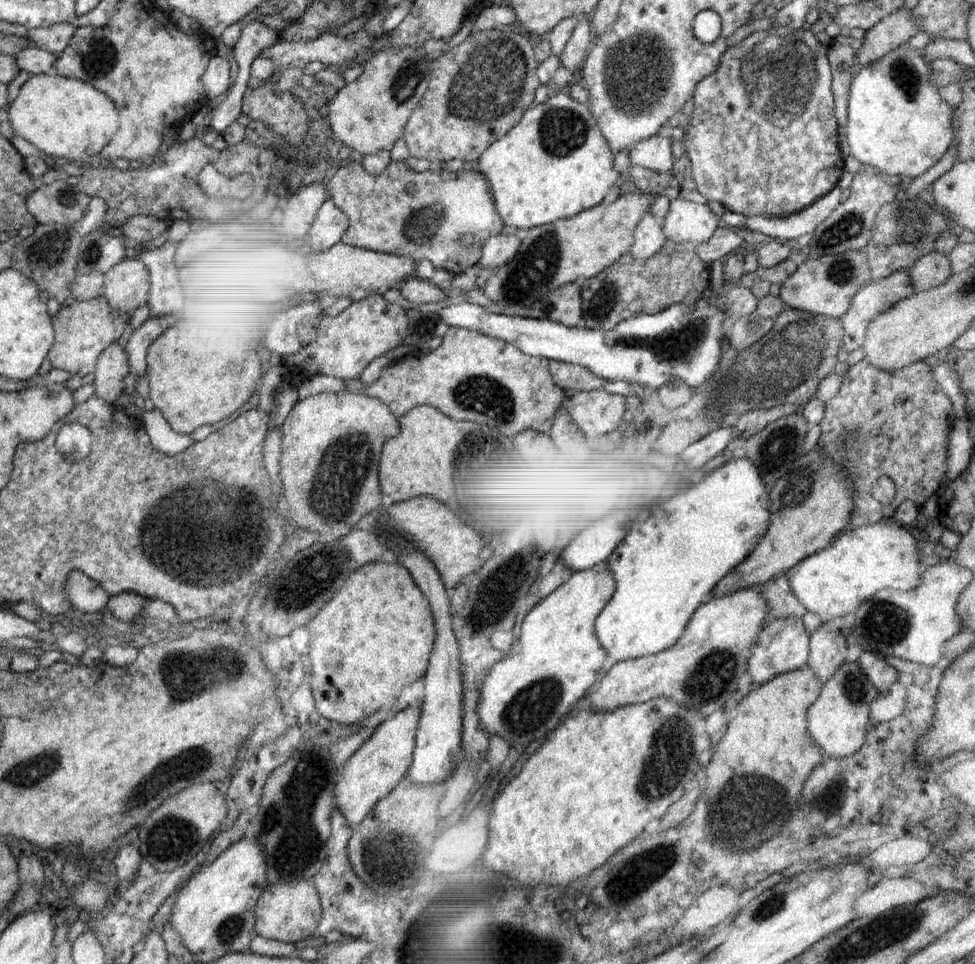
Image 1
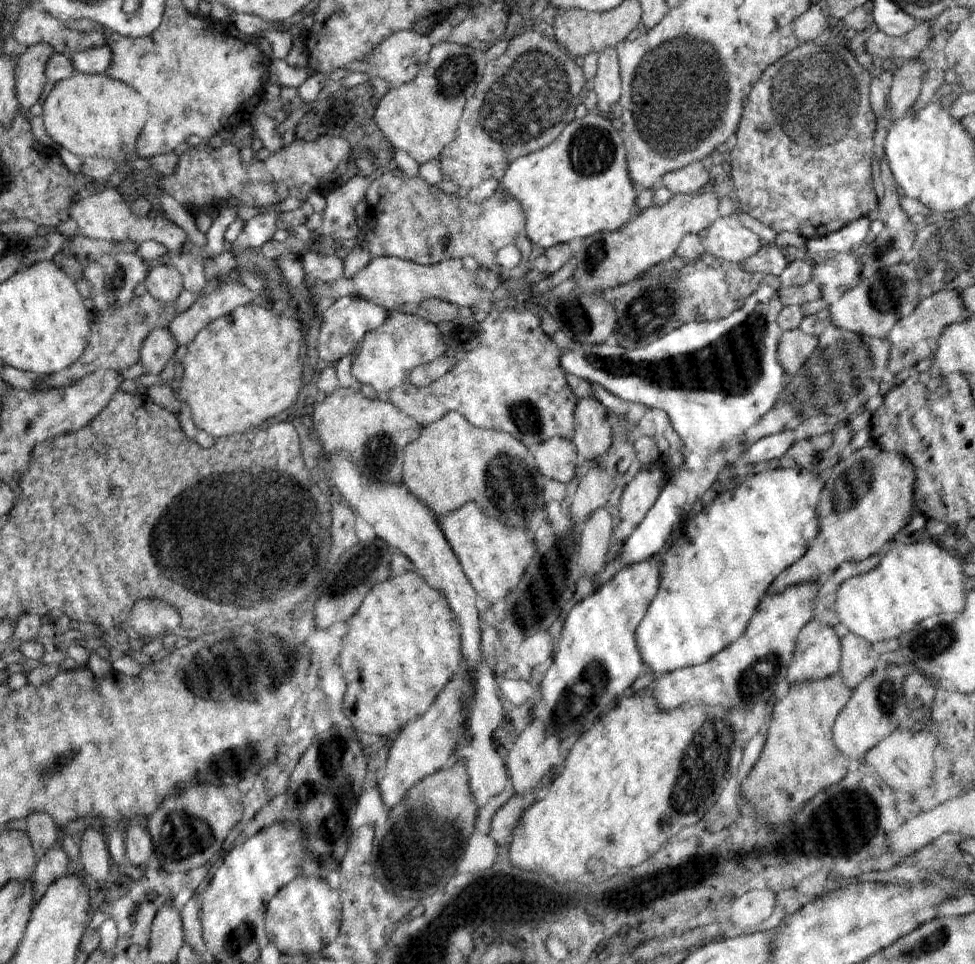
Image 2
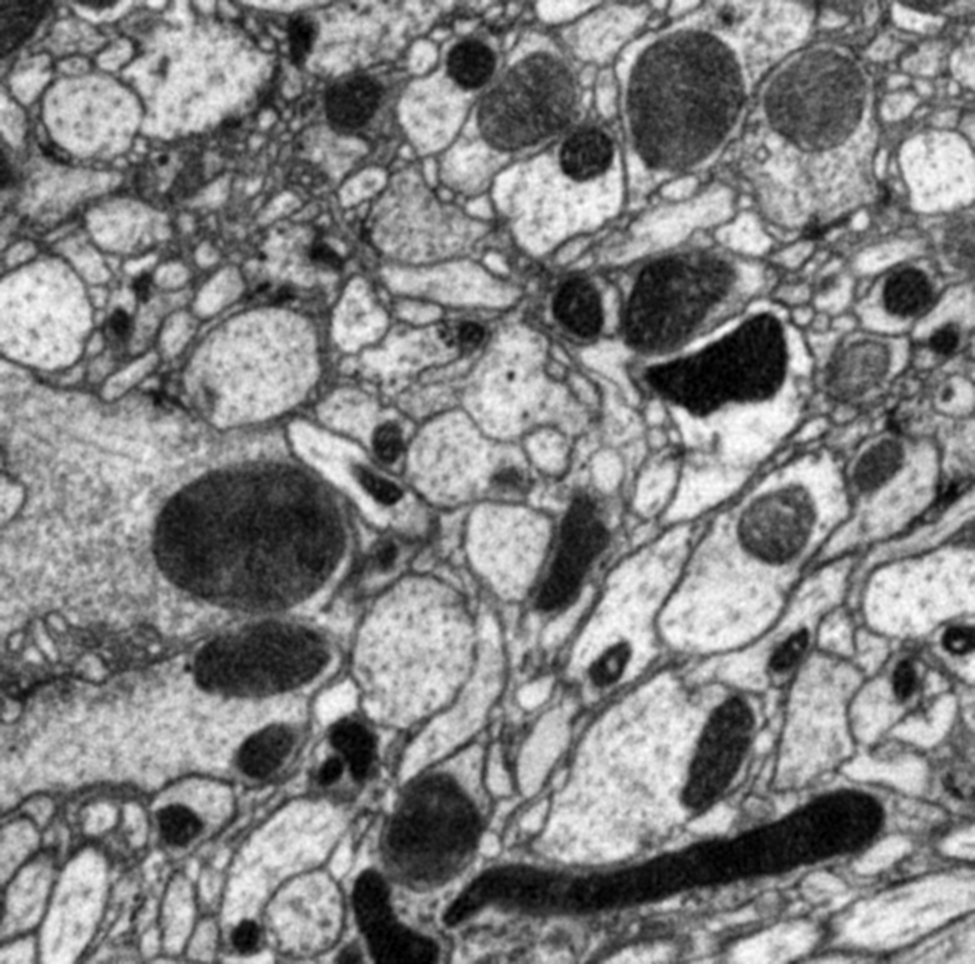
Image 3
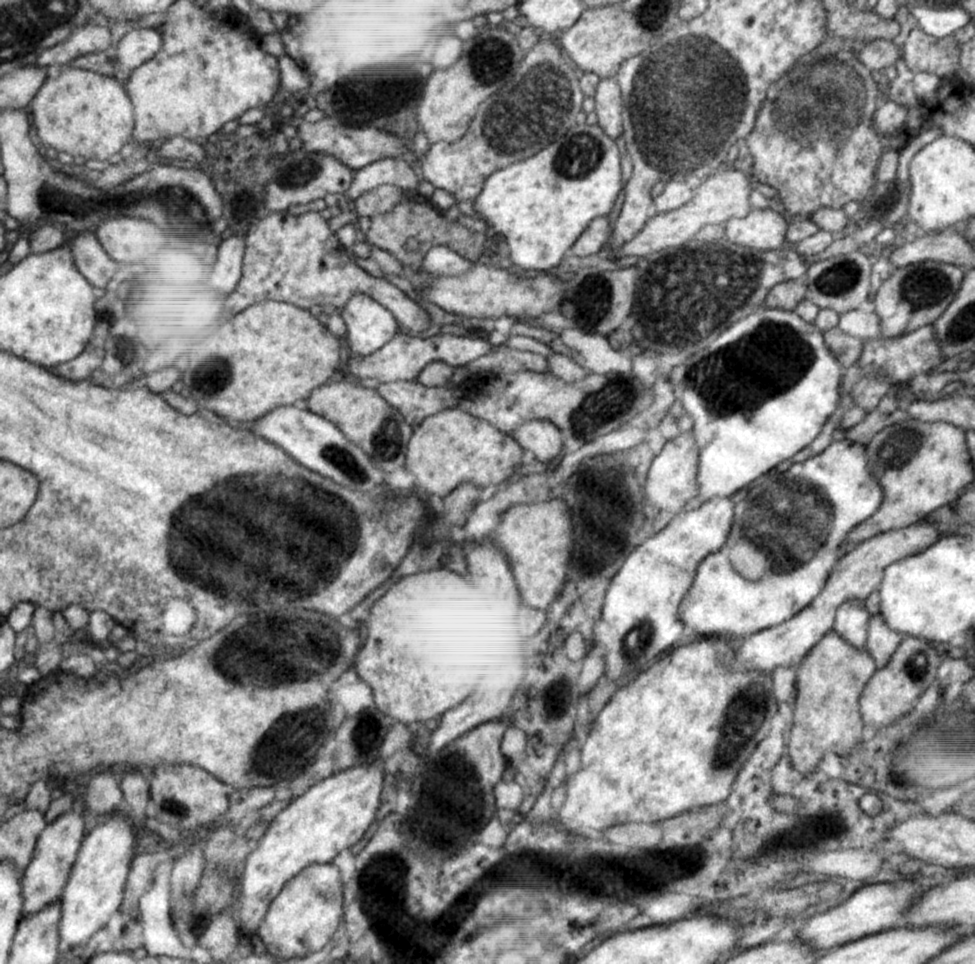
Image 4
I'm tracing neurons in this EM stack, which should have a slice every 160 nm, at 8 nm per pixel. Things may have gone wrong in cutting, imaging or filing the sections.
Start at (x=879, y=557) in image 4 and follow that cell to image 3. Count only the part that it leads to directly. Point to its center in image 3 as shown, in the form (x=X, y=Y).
(x=772, y=661)

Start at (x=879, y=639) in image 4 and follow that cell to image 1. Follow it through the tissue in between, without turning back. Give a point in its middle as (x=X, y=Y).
(x=827, y=651)

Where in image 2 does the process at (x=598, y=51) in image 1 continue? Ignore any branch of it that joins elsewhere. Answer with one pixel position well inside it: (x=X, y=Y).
(x=684, y=83)

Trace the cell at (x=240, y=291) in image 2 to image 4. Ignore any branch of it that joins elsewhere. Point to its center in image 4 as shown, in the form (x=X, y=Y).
(x=225, y=276)

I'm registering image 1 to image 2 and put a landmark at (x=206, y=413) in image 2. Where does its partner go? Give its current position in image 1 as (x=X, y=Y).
(x=180, y=408)

